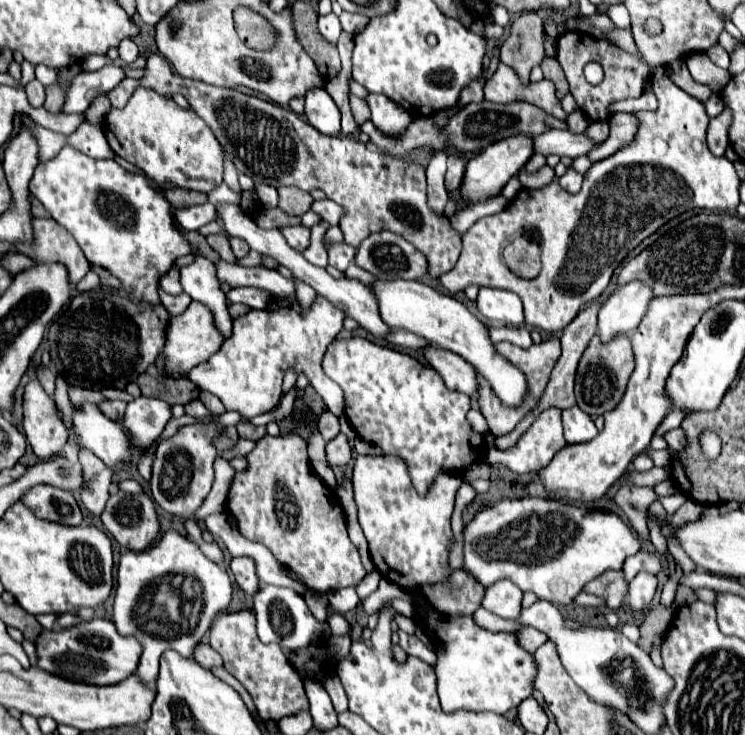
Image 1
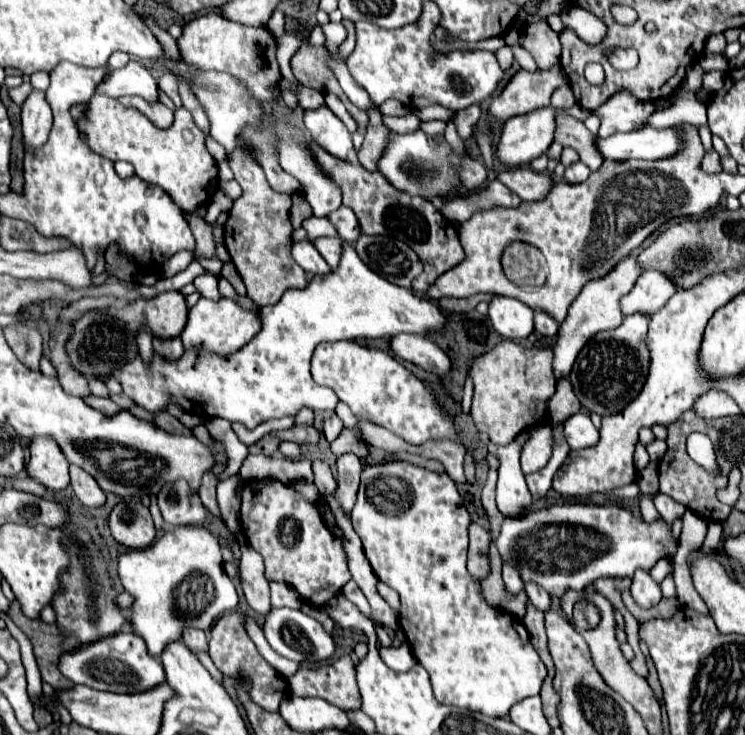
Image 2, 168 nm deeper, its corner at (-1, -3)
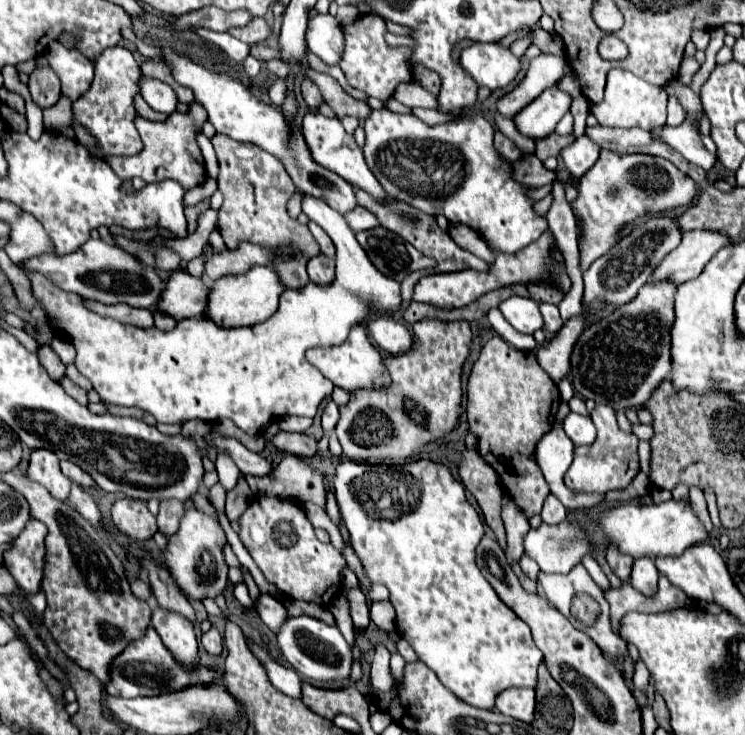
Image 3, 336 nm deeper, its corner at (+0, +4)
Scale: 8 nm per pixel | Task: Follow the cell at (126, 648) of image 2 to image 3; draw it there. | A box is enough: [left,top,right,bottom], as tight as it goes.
[105,625,217,697]

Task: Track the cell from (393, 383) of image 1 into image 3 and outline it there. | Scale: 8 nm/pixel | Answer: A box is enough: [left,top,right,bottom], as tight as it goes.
[307,325,391,393]

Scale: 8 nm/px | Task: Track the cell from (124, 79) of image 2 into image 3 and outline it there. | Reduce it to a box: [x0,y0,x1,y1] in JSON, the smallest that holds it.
[139,75,177,115]

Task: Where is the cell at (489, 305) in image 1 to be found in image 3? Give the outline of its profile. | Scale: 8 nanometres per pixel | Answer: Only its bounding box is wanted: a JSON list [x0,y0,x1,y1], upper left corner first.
[499,297,543,333]

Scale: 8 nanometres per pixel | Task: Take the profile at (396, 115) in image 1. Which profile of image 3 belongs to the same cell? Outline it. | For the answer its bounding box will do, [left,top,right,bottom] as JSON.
[307,15,343,65]

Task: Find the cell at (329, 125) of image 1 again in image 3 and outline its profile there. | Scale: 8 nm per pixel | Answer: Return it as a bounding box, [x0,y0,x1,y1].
[301,109,387,201]

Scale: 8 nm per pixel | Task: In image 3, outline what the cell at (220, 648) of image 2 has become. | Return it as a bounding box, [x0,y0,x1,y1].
[203,627,223,655]

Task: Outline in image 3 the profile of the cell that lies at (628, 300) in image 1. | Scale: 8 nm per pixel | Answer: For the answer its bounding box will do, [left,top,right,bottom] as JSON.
[649,231,729,285]

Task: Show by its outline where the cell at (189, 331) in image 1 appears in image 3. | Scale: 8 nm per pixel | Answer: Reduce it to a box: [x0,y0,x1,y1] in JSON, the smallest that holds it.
[205,267,283,329]

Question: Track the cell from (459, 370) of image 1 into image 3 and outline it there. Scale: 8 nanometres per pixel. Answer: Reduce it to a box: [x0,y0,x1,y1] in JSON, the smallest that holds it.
[367,317,413,353]

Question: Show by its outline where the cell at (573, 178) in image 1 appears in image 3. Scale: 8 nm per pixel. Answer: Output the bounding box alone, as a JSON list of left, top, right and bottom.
[561,135,599,179]

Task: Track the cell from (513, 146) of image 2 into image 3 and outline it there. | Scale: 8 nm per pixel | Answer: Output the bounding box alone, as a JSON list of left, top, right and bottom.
[513,85,571,139]

